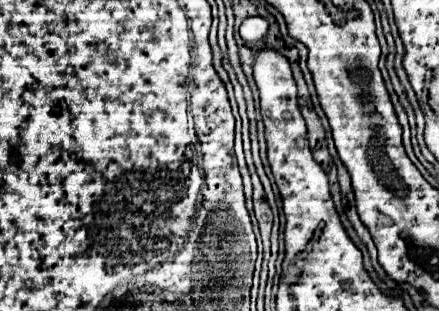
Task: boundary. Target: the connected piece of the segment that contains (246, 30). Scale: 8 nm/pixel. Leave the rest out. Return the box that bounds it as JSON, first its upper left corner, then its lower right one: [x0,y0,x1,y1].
[241,16,267,44]

